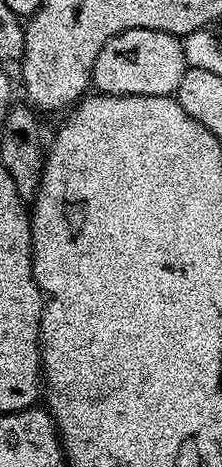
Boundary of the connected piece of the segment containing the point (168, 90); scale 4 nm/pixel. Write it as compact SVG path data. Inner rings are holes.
M126 29L126 33L118 33L113 39L106 41L106 45L102 45L102 53L98 53L98 61L94 61L92 87L102 95L175 96L178 83L188 67L184 56L184 44L177 36L154 29Z

